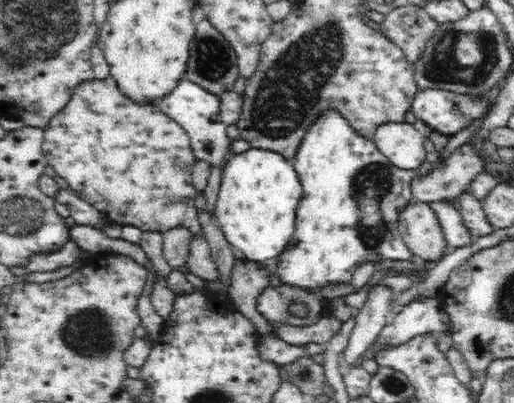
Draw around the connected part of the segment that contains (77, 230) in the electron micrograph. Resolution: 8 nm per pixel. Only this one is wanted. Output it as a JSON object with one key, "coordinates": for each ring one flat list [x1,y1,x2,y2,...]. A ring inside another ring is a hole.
{"coordinates":[[74,225,69,228,69,241,76,244,82,251,90,254,122,255,144,264,150,269,152,264,143,249,134,243,128,243,121,238,110,238,102,230,88,225]]}

